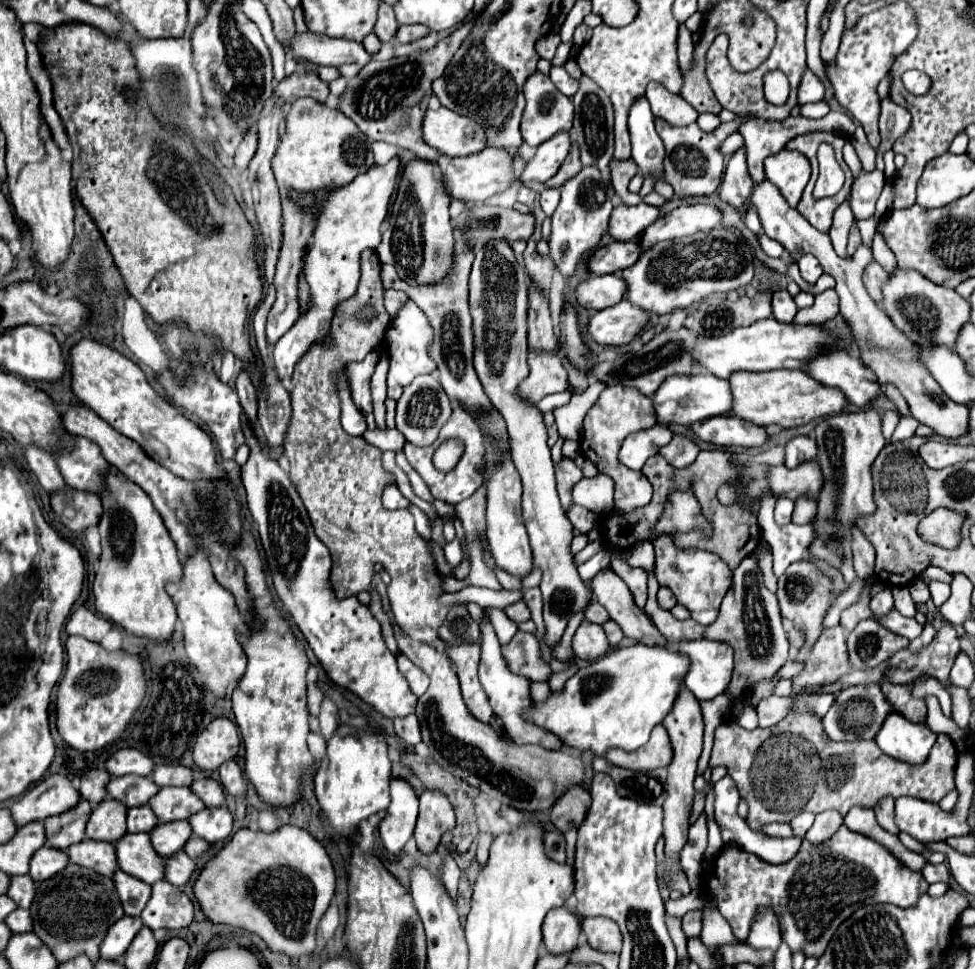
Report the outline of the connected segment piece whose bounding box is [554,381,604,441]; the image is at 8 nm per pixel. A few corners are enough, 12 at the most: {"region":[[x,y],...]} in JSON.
{"region":[[590,381],[582,395],[554,411],[562,439],[580,440],[586,409],[602,383]]}

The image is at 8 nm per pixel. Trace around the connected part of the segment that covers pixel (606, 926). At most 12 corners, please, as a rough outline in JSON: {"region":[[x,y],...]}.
{"region":[[606,917],[582,919],[590,947],[620,953],[622,935]]}

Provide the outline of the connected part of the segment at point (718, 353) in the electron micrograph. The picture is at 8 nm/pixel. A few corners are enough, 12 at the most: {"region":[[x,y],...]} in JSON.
{"region":[[774,317],[698,337],[694,361],[732,371],[802,369],[834,345],[816,325]]}

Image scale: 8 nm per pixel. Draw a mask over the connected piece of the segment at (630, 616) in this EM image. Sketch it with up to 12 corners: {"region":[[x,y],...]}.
{"region":[[610,569],[590,587],[628,639],[666,647],[650,617],[634,605],[626,583]]}

